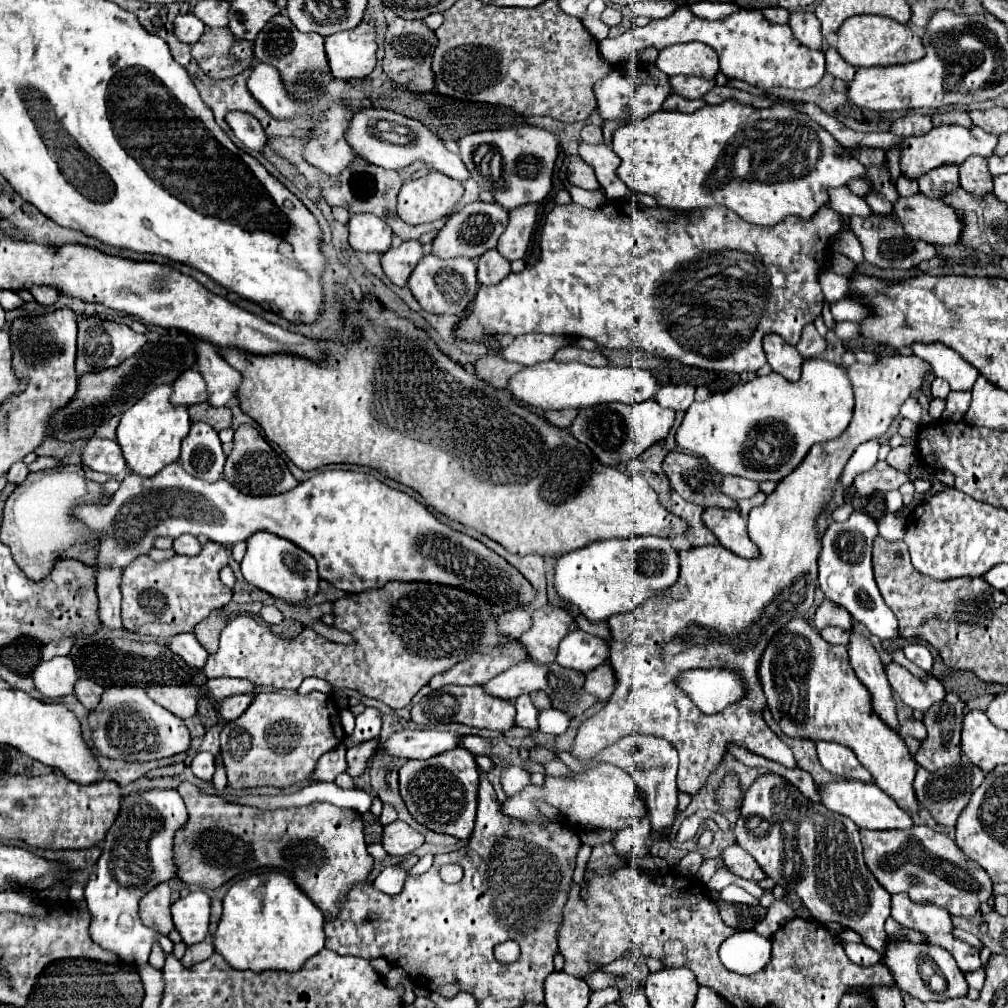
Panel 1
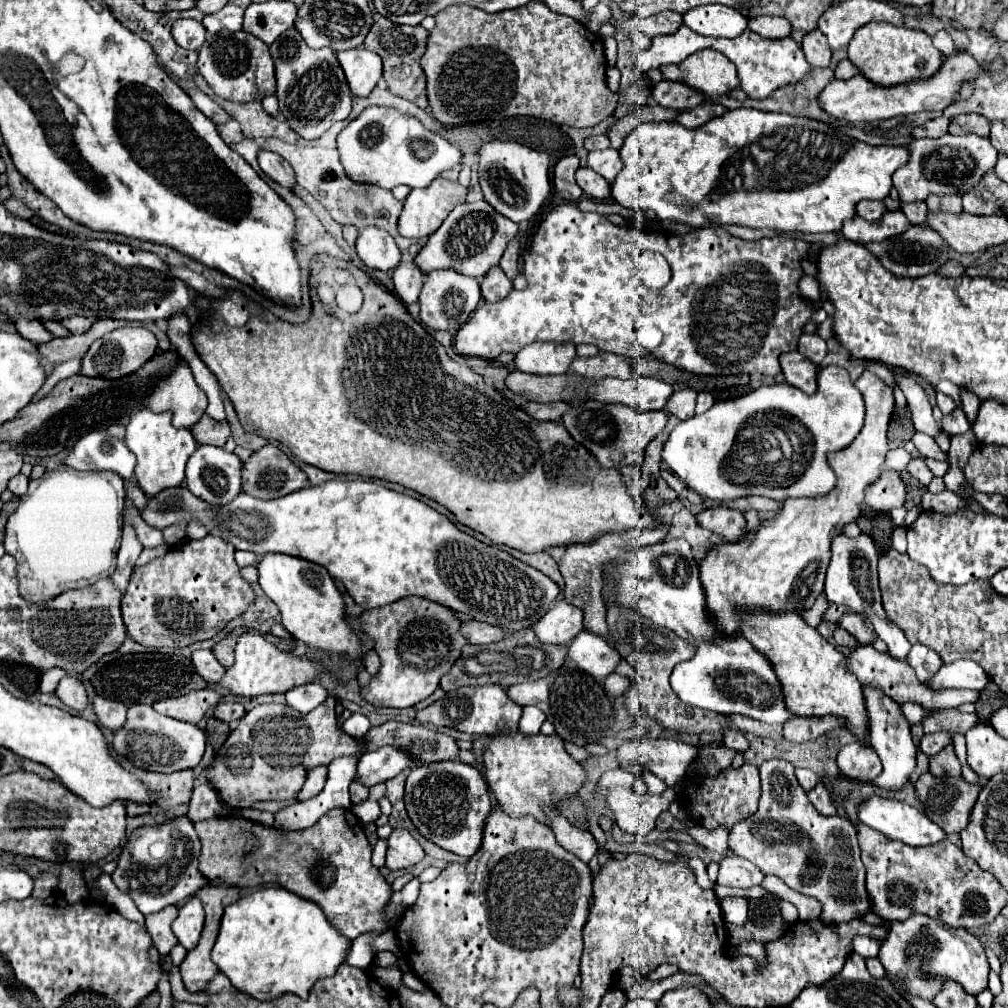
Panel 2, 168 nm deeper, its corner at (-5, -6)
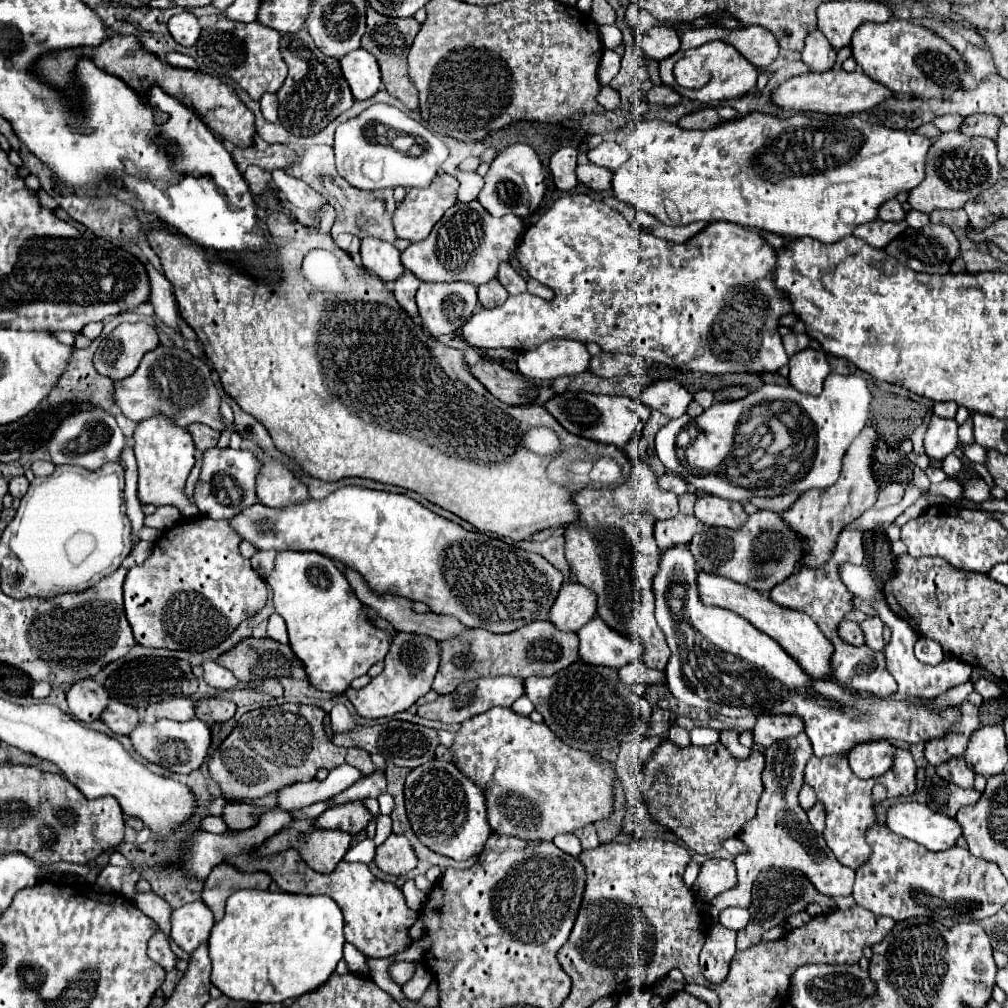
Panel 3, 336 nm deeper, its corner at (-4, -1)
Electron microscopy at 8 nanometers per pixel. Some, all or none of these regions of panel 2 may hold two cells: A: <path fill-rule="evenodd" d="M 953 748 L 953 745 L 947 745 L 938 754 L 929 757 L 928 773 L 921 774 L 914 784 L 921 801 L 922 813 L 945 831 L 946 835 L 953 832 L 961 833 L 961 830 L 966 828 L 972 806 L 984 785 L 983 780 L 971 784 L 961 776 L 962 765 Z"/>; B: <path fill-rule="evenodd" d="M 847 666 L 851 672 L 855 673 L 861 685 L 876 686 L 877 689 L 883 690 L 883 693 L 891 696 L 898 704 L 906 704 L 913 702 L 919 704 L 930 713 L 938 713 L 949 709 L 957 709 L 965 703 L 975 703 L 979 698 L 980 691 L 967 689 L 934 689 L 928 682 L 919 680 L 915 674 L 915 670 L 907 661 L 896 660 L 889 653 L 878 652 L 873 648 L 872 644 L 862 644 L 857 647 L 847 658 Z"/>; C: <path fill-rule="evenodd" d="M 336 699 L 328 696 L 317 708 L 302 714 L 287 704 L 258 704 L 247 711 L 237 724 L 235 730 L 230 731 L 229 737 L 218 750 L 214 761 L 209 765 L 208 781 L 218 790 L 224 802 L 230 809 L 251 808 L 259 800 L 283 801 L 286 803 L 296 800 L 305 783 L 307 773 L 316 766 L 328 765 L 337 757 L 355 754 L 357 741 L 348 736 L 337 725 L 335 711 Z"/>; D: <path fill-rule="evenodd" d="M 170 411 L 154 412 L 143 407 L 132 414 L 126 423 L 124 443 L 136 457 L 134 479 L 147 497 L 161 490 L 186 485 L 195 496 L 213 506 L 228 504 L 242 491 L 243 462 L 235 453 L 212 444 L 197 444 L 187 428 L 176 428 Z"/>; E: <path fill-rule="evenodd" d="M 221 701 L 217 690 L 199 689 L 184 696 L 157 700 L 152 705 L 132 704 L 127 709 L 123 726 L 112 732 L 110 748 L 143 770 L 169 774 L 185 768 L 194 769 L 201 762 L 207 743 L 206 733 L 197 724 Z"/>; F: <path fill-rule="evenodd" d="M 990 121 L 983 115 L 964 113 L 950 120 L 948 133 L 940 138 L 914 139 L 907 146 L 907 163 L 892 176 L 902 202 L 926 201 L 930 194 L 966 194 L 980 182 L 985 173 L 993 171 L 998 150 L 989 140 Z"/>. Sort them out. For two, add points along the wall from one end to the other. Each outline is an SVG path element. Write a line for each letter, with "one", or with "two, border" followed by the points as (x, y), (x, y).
A: two, border (928, 773), (930, 772), (937, 776), (960, 776)
B: one
C: one
D: two, border (198, 445), (186, 461), (183, 483)
E: two, border (151, 706), (160, 713), (196, 725)
F: two, border (948, 133), (966, 134), (971, 132), (987, 137)

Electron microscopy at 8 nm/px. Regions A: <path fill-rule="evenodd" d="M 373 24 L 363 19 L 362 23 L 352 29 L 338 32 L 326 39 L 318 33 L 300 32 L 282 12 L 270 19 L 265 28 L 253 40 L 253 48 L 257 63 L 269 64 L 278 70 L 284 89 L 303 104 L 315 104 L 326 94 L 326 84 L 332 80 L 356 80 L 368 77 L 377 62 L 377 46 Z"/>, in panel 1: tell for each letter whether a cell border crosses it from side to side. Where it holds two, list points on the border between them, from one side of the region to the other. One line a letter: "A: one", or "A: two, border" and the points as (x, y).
A: two, border (325, 39), (325, 56), (330, 73), (334, 77)

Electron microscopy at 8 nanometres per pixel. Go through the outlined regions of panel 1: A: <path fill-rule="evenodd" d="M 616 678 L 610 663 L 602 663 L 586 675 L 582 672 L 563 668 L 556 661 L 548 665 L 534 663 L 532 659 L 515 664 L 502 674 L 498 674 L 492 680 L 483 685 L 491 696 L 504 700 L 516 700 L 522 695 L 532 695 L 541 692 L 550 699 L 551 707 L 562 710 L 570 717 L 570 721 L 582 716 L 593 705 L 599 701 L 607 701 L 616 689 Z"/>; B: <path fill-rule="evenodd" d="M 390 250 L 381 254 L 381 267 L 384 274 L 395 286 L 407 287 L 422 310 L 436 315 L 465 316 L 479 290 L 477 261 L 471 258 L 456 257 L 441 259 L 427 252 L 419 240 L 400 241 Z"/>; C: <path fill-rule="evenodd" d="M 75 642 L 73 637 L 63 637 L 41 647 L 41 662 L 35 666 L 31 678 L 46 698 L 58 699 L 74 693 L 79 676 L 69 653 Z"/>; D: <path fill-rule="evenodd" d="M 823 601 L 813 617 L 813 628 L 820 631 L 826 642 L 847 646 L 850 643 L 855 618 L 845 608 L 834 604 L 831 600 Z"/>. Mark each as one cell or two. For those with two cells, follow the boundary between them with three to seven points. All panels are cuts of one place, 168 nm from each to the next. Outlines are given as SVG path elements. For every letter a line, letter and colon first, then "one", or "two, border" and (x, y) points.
A: two, border (585, 675), (583, 686), (599, 700)
B: two, border (426, 250), (413, 267), (406, 282), (407, 286)
C: two, border (68, 656), (57, 655), (49, 660), (41, 661)
D: two, border (818, 630), (823, 627), (837, 626), (850, 631)

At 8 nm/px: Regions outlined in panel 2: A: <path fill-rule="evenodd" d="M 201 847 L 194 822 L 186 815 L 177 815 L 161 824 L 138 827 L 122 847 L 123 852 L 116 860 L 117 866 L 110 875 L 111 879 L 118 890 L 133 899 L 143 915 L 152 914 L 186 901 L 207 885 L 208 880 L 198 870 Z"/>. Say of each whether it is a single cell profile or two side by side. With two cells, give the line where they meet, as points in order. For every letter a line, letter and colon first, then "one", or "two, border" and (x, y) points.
A: one

